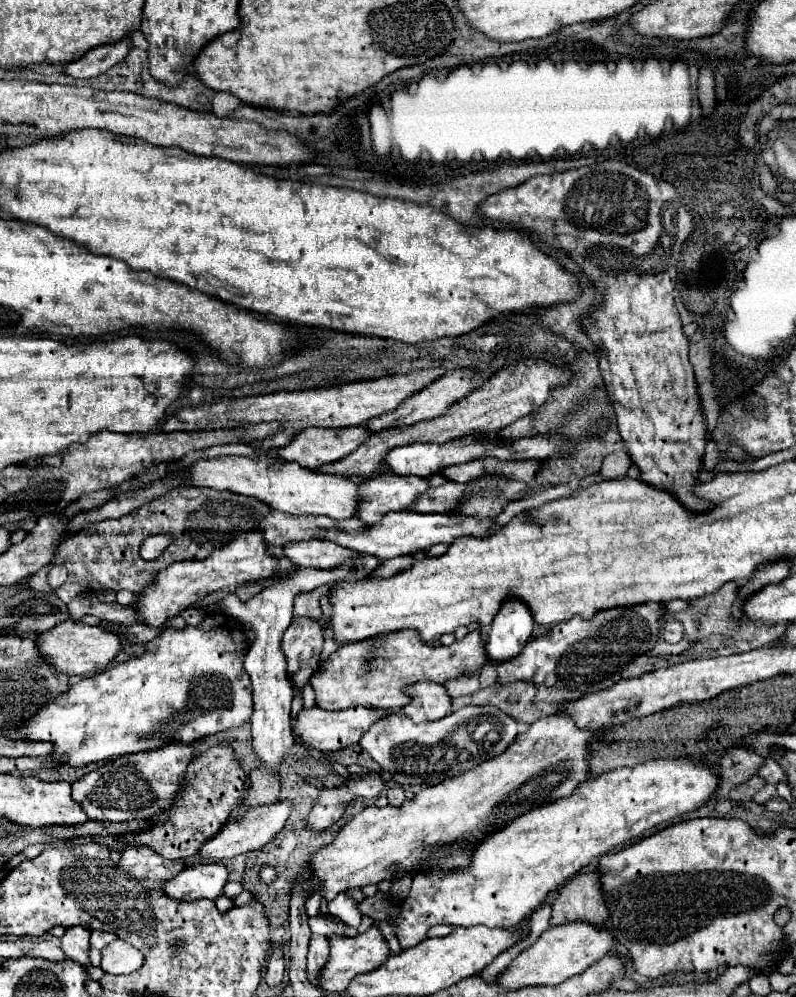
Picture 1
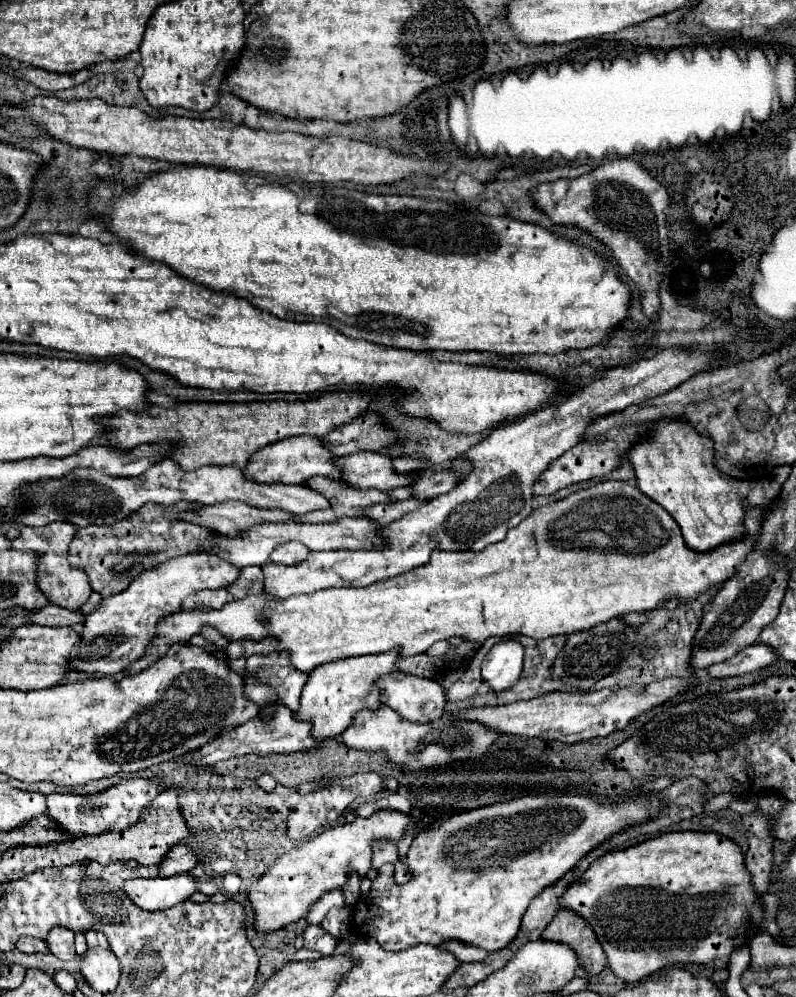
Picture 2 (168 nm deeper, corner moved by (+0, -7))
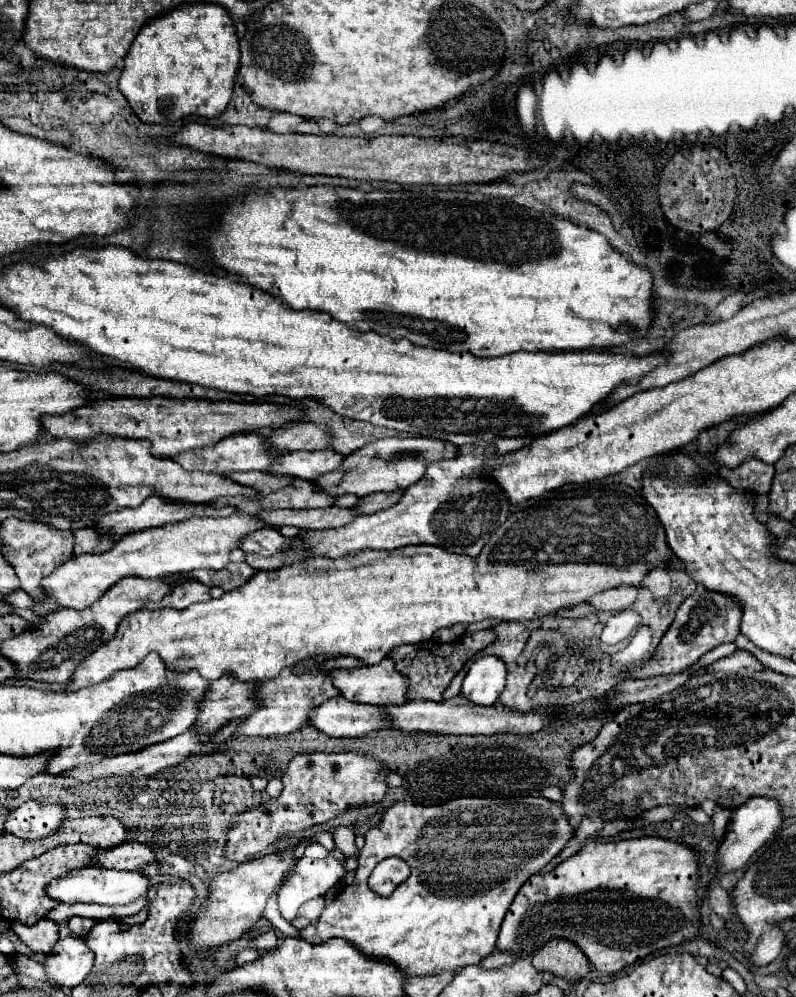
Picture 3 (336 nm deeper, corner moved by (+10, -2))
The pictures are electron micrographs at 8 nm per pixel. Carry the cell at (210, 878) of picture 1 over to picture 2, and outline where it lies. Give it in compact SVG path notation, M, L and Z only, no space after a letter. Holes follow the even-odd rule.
M175 874L169 878L133 878L123 884L123 892L141 910L155 912L189 900L189 896L195 892L195 882L197 878L189 874Z

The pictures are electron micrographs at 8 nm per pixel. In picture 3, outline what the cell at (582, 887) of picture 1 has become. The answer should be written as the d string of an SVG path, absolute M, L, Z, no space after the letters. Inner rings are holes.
M549 941L537 953L533 953L533 965L539 971L551 971L569 981L577 981L589 975L589 959L571 941Z

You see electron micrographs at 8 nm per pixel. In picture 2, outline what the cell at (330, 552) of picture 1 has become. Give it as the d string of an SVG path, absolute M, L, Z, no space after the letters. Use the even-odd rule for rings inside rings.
M287 542L287 544L275 546L275 550L271 552L271 562L291 566L295 562L303 562L303 558L307 558L307 554L309 554L309 550L301 542Z

